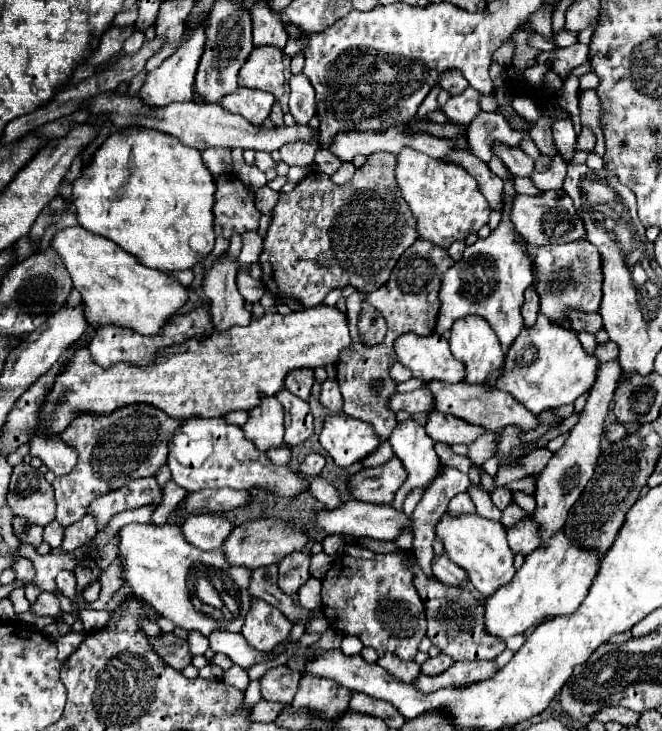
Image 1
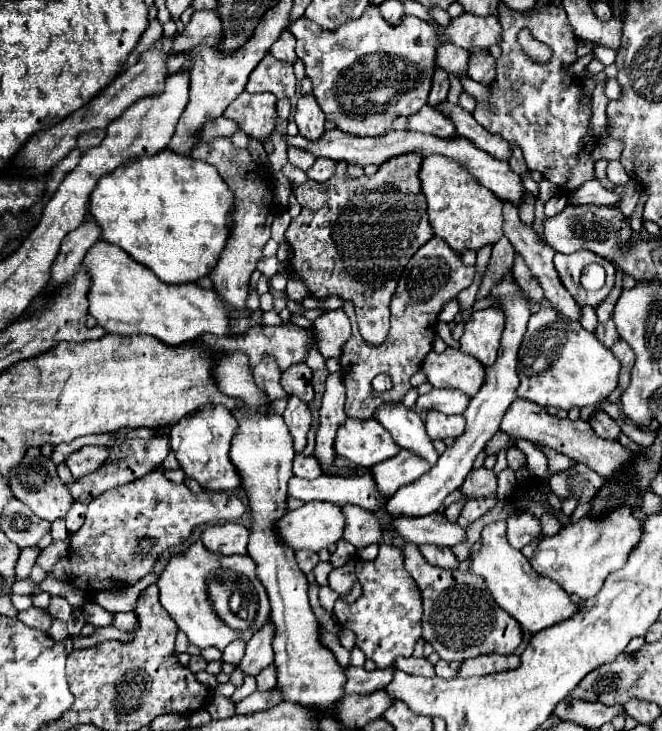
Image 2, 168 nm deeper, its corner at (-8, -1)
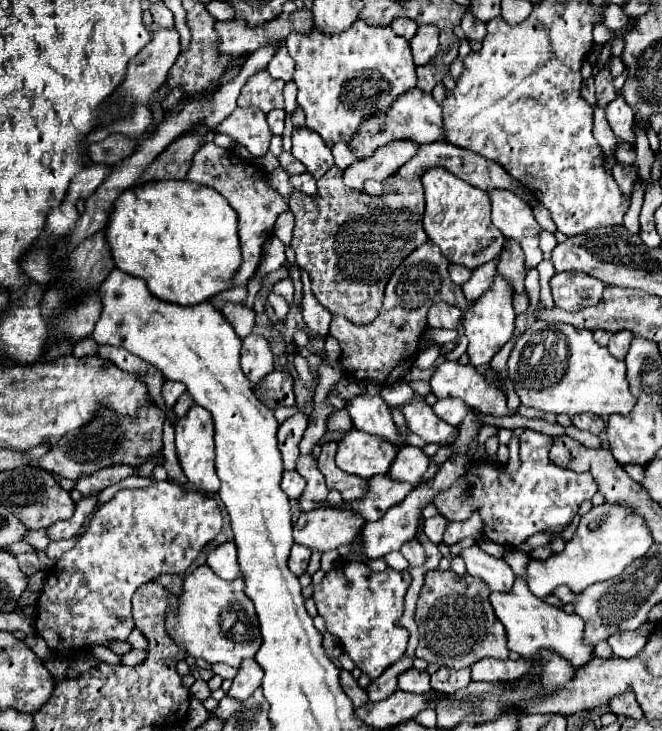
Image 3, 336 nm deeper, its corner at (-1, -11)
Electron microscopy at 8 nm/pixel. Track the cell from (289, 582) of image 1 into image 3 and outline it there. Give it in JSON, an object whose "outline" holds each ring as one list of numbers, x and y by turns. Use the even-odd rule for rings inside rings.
{"outline":[[294,543,292,551,290,551,290,569,292,569,292,573,302,575,308,567,308,561,310,561,310,549,304,547,304,545]]}

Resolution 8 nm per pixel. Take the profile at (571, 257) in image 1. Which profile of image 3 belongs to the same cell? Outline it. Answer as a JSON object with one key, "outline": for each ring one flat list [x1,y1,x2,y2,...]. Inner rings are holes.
{"outline":[[556,273,550,279,554,305,564,311,578,311,590,307,602,299,604,285,598,279,590,279,582,273]]}

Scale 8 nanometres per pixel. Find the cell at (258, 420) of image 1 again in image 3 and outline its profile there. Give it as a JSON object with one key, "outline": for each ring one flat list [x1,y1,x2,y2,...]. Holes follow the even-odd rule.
{"outline":[[248,335,242,341,240,355,242,371,250,379,252,387,256,387,264,375,274,371,274,355,270,351,268,341,262,335]]}

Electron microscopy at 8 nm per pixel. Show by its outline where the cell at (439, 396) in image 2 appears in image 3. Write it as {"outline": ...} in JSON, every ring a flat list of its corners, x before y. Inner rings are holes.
{"outline":[[442,399,442,401,438,401,432,409,434,409,434,413,436,413,440,419,444,419,446,423,450,423,450,425,454,425,454,427,458,427,458,425,464,421,466,413,468,413,466,403,462,403,460,399]]}

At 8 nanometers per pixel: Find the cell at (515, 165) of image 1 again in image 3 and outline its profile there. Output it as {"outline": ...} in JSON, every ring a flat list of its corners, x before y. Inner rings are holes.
{"outline":[[418,87,404,91,404,95,400,95,388,109,376,111,368,119,364,119,364,123,358,127,354,137,348,141,348,147,362,161,362,159,372,157,376,149,384,147,392,141,398,141,398,139,408,139,418,145,434,143,434,141,442,139,442,107,434,101,434,97,430,93,426,93]]}

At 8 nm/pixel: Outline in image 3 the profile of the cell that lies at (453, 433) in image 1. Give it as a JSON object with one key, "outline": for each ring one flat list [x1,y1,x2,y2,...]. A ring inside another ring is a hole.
{"outline":[[414,399,402,407,406,425,412,433,420,435,426,443,442,443,454,435,454,427,442,421,424,399]]}

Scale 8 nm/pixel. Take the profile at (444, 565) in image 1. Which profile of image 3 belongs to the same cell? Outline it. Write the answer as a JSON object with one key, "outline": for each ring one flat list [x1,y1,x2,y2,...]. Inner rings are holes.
{"outline":[[416,539,406,541,406,543,402,545,400,553,402,553,402,555,408,559,408,563,410,563,410,565,422,565,422,563,426,561,424,549,422,549,422,545,420,545]]}

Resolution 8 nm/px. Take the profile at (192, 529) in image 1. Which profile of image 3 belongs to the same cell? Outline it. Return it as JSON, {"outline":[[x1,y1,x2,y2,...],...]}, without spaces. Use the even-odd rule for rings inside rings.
{"outline":[[222,543,214,551,210,551,206,565,222,579,238,579,242,577,238,559,236,559,236,547,234,543]]}

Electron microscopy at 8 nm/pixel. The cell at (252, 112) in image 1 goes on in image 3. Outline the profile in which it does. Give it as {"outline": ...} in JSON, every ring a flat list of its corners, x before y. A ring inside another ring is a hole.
{"outline":[[236,107,234,113,218,125,218,133,232,137,236,143,244,145,254,157,266,155,272,139,272,133,266,123,266,113,258,111,256,107]]}

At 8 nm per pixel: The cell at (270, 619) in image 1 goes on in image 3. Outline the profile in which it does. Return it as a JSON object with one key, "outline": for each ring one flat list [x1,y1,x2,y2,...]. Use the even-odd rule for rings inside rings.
{"outline":[[246,659,246,663,242,663,242,667,238,669,238,675,234,677,232,687,226,695,236,701,246,701,260,687,260,683,262,683,262,669,254,659]]}

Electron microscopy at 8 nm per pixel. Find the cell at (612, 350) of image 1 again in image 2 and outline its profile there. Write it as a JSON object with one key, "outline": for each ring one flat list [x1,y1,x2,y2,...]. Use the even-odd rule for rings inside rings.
{"outline":[[613,321,599,323,599,325,597,325,595,335,597,335,597,339,599,339,607,349,611,349,611,347,621,339,621,337,619,337,619,333,617,333,617,329,615,329,615,325,613,325]]}

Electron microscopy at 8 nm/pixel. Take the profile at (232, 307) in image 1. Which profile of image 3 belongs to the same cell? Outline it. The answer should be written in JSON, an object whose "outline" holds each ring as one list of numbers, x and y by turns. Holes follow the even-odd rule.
{"outline":[[206,143,198,149,198,153,192,159,190,171,186,175,188,181,196,181,206,187,214,187,238,213,238,235,240,235,240,247,242,247,242,265,238,275,234,277,234,285,246,285,248,279,256,273,256,267,262,257,264,243,272,237,272,229,280,213,288,211,288,205,284,197,274,191,266,181,266,171,260,167,242,161,238,155,230,153,228,149,222,149,214,143]]}

